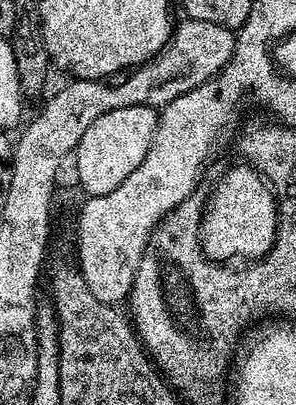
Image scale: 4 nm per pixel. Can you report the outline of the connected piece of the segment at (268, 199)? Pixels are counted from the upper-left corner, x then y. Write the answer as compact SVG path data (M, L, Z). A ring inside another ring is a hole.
M243 165L230 169L209 195L200 225L200 235L205 242L204 255L209 260L260 260L272 250L276 239L279 211L276 209L275 193L253 167Z

